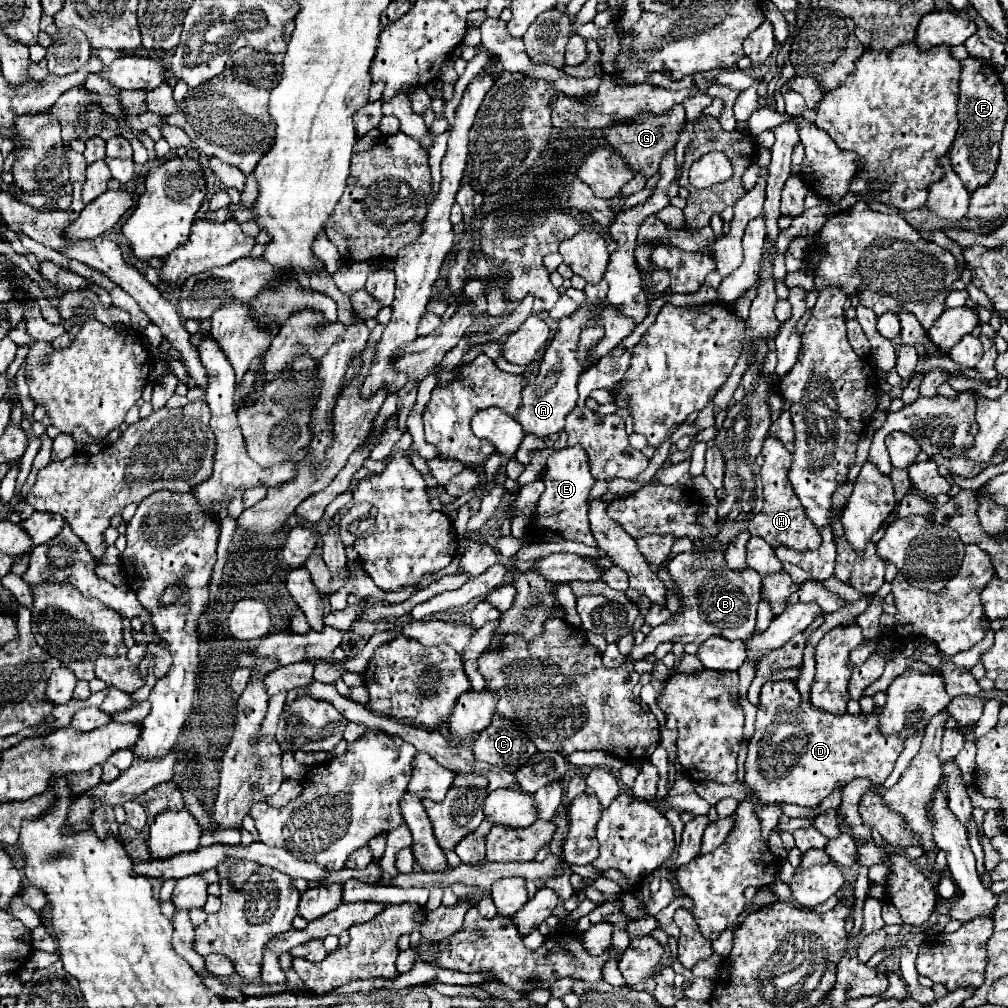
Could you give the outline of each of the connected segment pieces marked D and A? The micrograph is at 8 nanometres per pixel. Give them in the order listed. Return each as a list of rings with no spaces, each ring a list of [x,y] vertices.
[[[791,680],[767,682],[761,690],[755,736],[745,762],[745,784],[755,792],[755,800],[763,804],[805,802],[805,806],[813,808],[839,782],[847,784],[853,778],[865,776],[875,786],[883,784],[901,752],[903,740],[899,736],[883,736],[879,732],[877,712],[833,716],[801,700]]]
[[[583,306],[573,316],[563,318],[559,322],[555,336],[549,348],[545,350],[545,356],[557,356],[557,360],[547,360],[547,358],[541,360],[541,368],[539,368],[535,382],[523,388],[523,402],[517,412],[517,422],[523,426],[525,436],[533,434],[535,438],[545,440],[547,436],[563,430],[565,416],[577,406],[577,396],[579,396],[577,380],[579,380],[579,374],[585,370],[581,362],[577,360],[577,344],[579,344],[579,334],[583,330],[583,324],[589,322],[587,320],[589,316],[591,316],[591,308]]]

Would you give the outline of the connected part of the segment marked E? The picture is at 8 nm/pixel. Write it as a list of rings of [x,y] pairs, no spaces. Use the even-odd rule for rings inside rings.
[[[571,446],[571,448],[553,452],[547,460],[547,472],[543,476],[543,482],[545,482],[545,492],[539,498],[537,512],[531,520],[533,524],[529,526],[527,536],[533,542],[543,542],[549,534],[555,532],[567,540],[595,544],[595,538],[591,536],[591,530],[589,530],[589,518],[587,518],[587,498],[595,480],[589,472],[585,450],[581,446]]]

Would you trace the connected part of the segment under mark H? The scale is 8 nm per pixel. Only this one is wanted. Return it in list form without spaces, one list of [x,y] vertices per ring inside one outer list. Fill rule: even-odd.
[[[767,436],[761,448],[761,454],[765,458],[765,464],[761,468],[761,480],[763,480],[763,492],[765,492],[765,504],[761,512],[749,520],[749,532],[751,536],[763,538],[767,544],[783,544],[793,550],[815,550],[821,544],[819,530],[815,530],[815,524],[805,516],[805,508],[795,496],[791,482],[787,480],[787,472],[791,468],[791,454],[783,448],[779,438]]]

